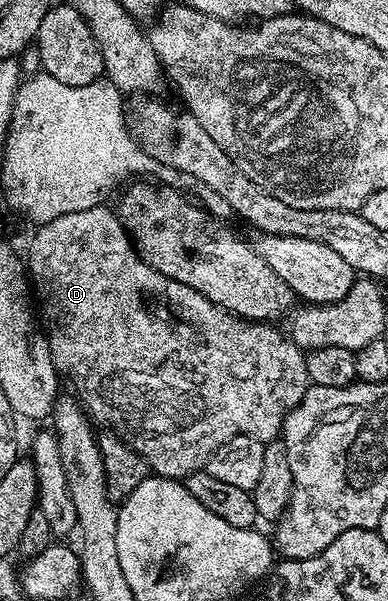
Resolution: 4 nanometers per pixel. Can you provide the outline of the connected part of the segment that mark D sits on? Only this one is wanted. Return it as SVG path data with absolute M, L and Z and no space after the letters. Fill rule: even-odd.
M100 204L87 211L71 211L71 215L59 215L59 219L51 219L45 225L37 225L37 234L29 241L29 257L27 256L27 273L31 278L36 300L37 297L41 300L39 313L43 318L43 329L47 334L51 359L62 378L70 377L73 380L72 392L89 420L102 430L116 433L149 464L150 470L156 476L174 479L184 479L192 473L204 470L211 455L215 455L215 451L219 451L223 443L236 437L250 437L266 443L278 440L281 437L281 428L285 426L285 416L301 402L311 384L307 375L306 354L289 340L284 332L276 333L273 330L276 328L262 327L252 321L235 317L225 309L212 305L206 297L199 295L199 291L167 279L162 273L152 269L134 249L132 241L129 240L129 232L121 225L116 212L112 208L105 208L104 204ZM152 297L158 297L183 324L189 325L189 329L176 329L171 322L160 321L145 302Z

